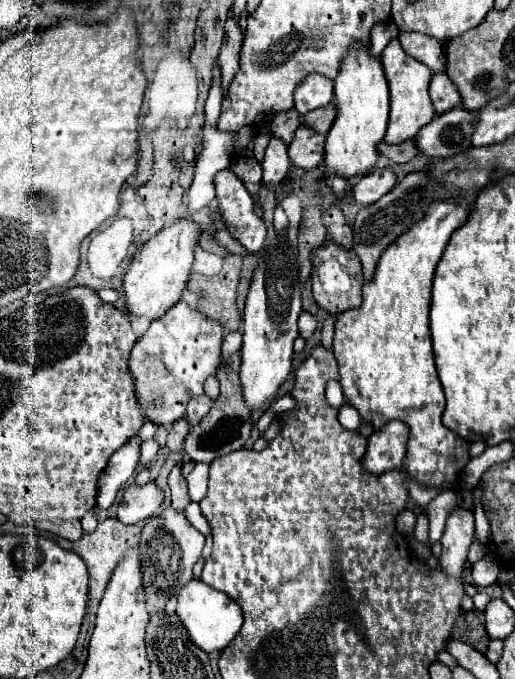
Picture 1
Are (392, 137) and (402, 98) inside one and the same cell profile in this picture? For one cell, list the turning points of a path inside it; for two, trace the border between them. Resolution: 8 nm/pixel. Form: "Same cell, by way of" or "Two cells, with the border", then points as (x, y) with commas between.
Same cell, by way of (402, 125)

